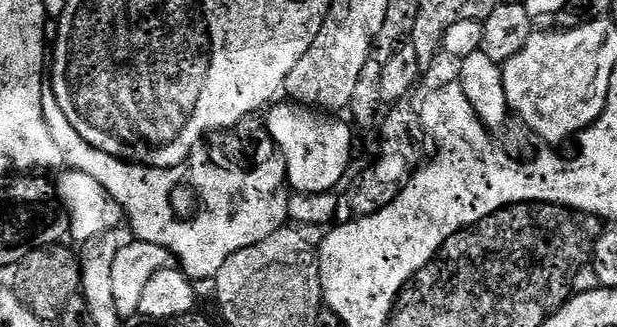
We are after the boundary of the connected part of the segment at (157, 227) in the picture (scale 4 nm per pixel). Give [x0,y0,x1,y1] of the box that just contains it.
[43,81,265,283]

